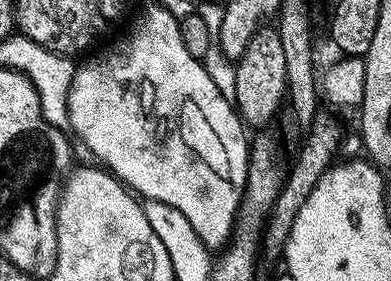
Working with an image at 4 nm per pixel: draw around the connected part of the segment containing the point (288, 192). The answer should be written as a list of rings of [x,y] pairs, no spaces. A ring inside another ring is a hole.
[[[319,112],[312,120],[312,124],[305,130],[307,139],[303,142],[303,147],[299,150],[299,155],[295,158],[295,163],[291,166],[291,171],[286,171],[283,187],[279,190],[277,200],[269,212],[269,216],[263,223],[263,233],[261,235],[261,258],[267,262],[275,262],[284,257],[287,249],[289,232],[293,226],[293,220],[297,218],[297,212],[301,210],[301,204],[309,198],[309,192],[321,180],[321,176],[336,161],[335,153],[339,150],[339,145],[343,142],[343,130],[339,127],[339,122],[331,114]]]

